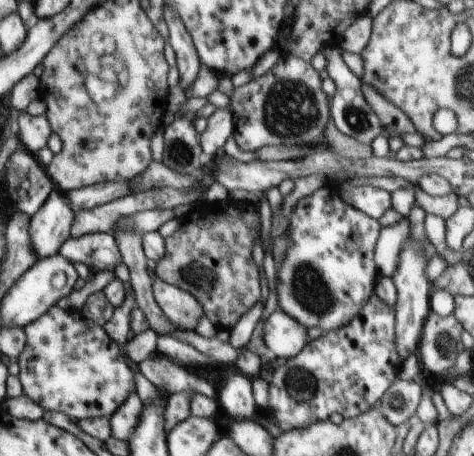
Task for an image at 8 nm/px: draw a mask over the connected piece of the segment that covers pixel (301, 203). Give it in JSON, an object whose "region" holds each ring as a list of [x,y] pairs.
{"region":[[[327,184],[322,188],[317,189],[311,195],[301,198],[292,209],[291,216],[291,223],[289,225],[292,237],[291,247],[289,247],[289,251],[287,251],[287,257],[285,257],[281,270],[277,273],[277,277],[280,279],[280,282],[276,287],[279,309],[283,310],[288,316],[294,317],[300,324],[303,324],[307,328],[319,326],[323,331],[330,332],[331,330],[347,326],[348,323],[358,315],[361,308],[365,303],[367,303],[367,300],[374,293],[376,279],[379,275],[374,260],[374,253],[376,241],[378,240],[380,231],[382,230],[378,220],[369,217],[366,213],[363,213],[352,205],[345,203],[338,192],[337,186]]]}

